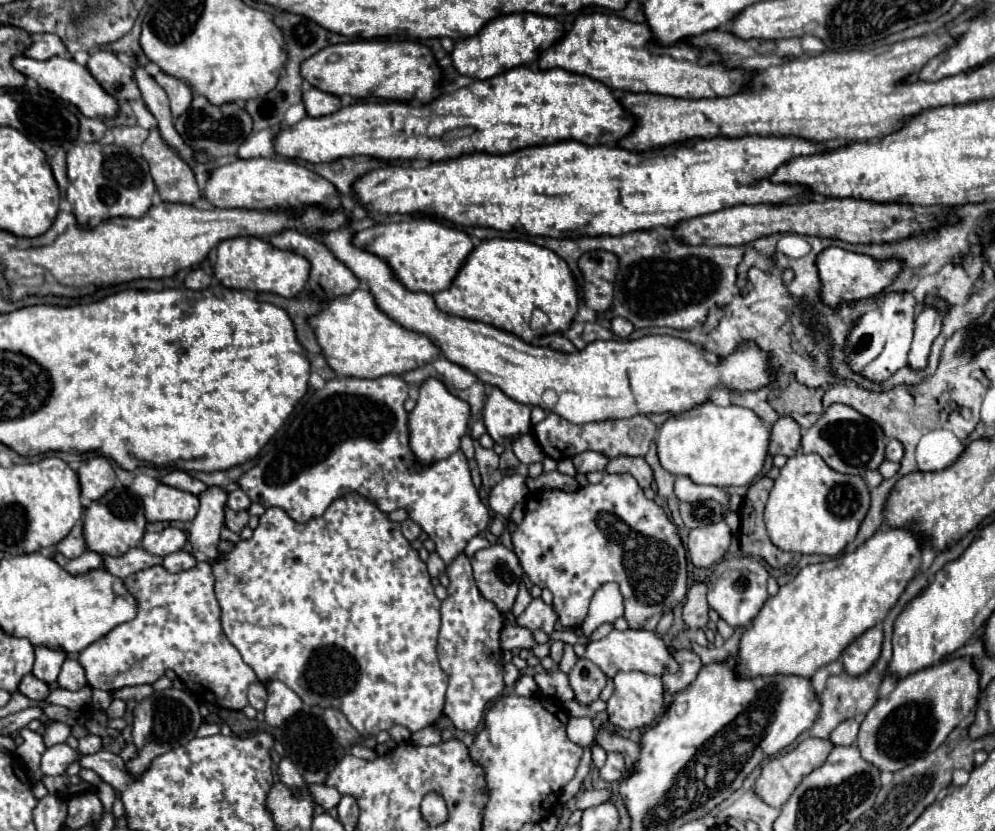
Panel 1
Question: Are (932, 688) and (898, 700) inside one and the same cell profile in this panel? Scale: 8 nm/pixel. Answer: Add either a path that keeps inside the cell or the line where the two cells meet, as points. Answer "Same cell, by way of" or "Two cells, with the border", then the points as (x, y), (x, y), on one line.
Same cell, by way of (917, 695)

